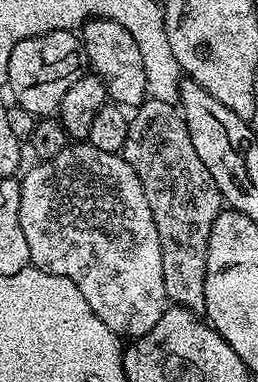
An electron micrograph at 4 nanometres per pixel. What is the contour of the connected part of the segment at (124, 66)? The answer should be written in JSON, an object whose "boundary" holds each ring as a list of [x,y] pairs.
{"boundary":[[[90,18],[82,27],[84,50],[88,54],[88,65],[91,73],[102,80],[109,99],[117,106],[135,108],[149,97],[146,67],[142,64],[142,52],[134,44],[134,36],[109,18]]]}

